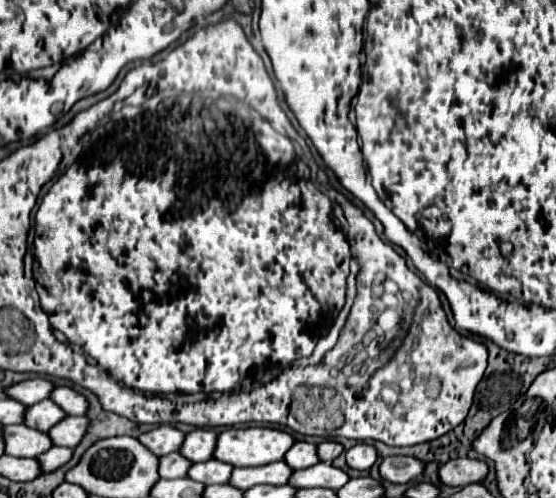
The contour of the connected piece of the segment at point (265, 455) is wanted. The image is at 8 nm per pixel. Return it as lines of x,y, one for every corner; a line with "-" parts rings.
271,427
227,429
219,435
213,457
231,463
233,467
257,467
267,465
269,461
281,461
293,443
295,439
281,429

